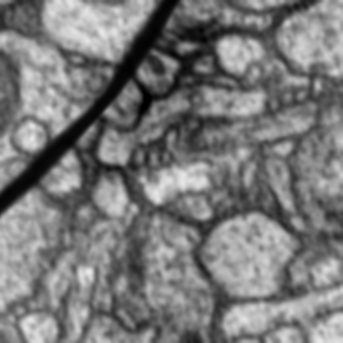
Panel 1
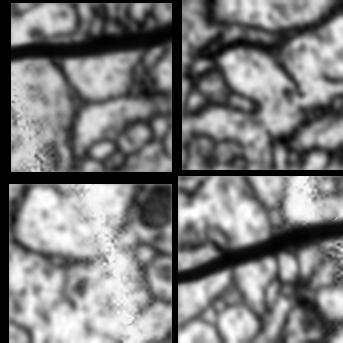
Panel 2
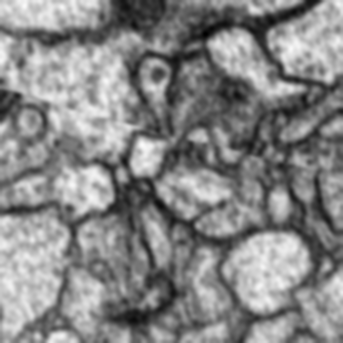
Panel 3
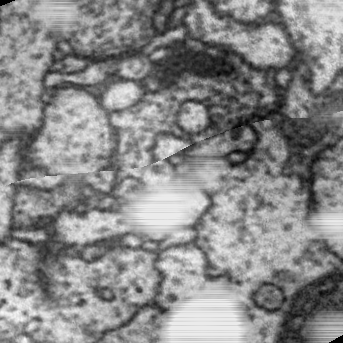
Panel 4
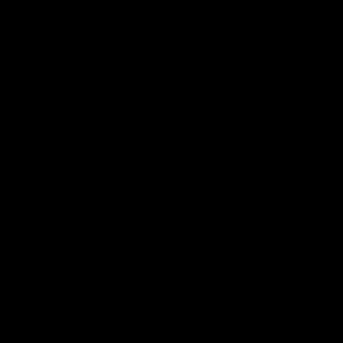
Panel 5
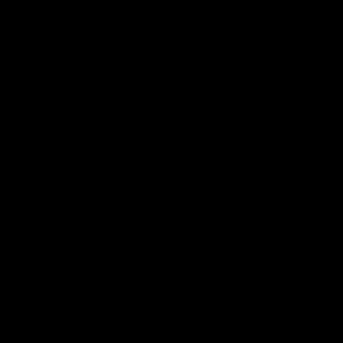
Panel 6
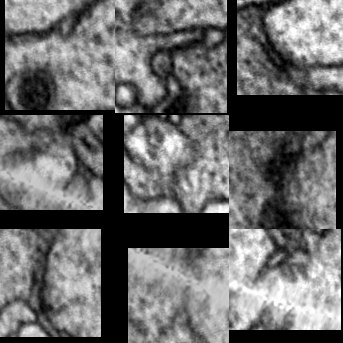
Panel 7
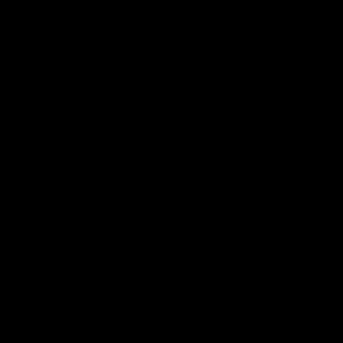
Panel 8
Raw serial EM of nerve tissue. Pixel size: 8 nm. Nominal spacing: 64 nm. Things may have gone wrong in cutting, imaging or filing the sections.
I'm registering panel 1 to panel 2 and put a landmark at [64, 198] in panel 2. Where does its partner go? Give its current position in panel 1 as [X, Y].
[83, 0]

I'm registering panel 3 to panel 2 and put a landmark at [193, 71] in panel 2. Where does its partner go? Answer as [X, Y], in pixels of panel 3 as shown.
[178, 55]

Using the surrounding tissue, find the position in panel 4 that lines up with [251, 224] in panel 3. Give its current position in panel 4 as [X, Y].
[119, 129]

